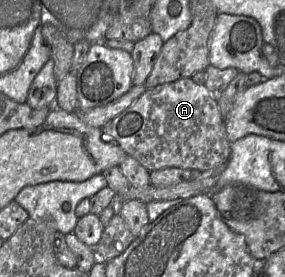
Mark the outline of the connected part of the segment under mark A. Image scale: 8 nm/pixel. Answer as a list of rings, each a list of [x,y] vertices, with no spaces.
[[[191,77],[147,89],[102,131],[105,140],[117,144],[150,172],[164,168],[206,171],[226,165],[230,157],[231,146],[217,100]]]

